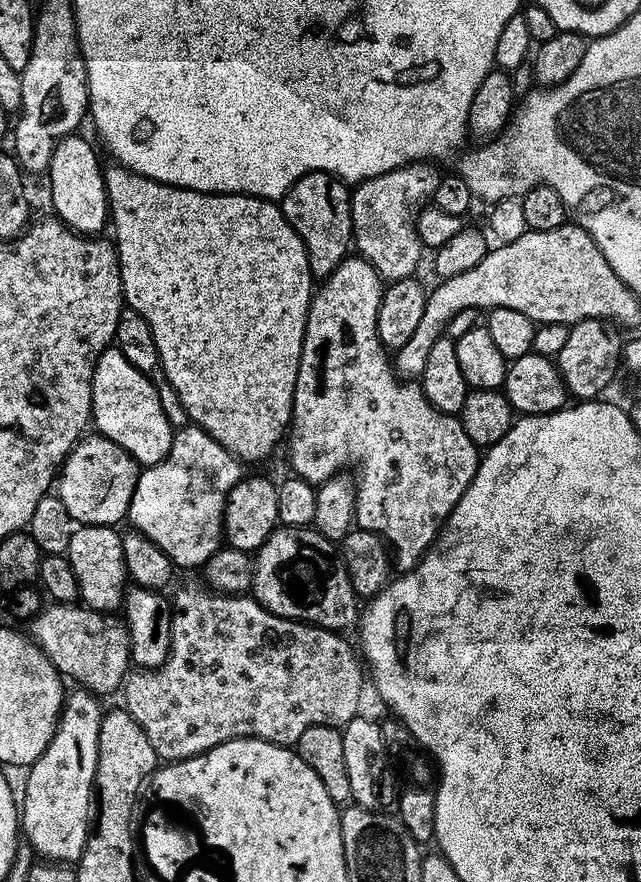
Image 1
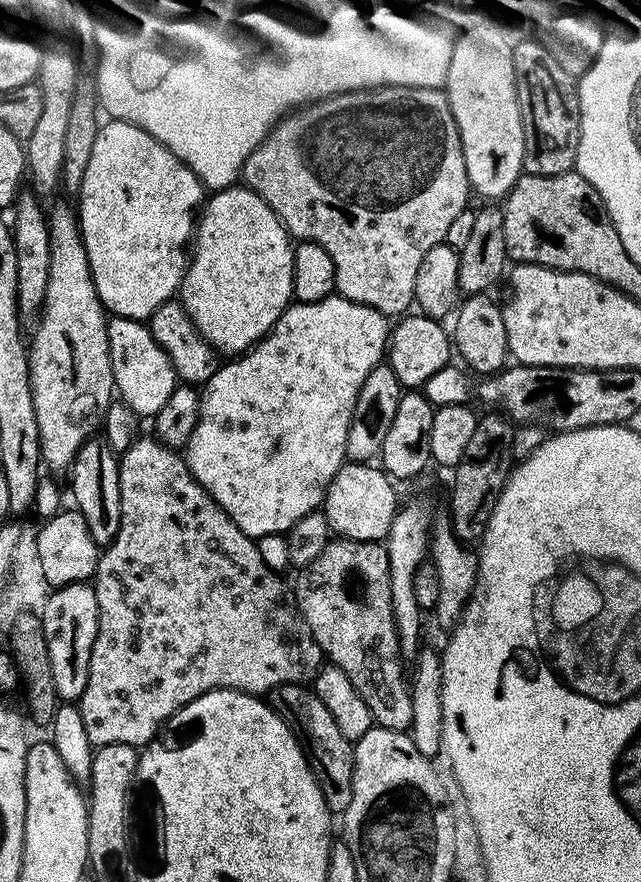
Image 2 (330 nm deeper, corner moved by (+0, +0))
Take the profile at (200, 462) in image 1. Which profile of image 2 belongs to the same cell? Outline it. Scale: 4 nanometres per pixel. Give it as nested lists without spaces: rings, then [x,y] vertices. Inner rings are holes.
[[[339,294],[309,304],[293,302],[288,305],[288,309],[278,318],[275,328],[263,340],[253,344],[249,351],[221,363],[214,378],[210,378],[202,385],[202,391],[199,393],[200,416],[193,433],[190,434],[186,449],[188,469],[192,471],[194,479],[212,495],[214,502],[218,502],[218,506],[222,506],[222,510],[230,514],[230,518],[245,534],[253,538],[287,534],[302,517],[317,511],[323,505],[324,495],[334,474],[338,474],[338,470],[346,462],[346,438],[358,390],[362,390],[370,370],[377,368],[385,359],[389,335],[390,320],[383,312],[370,306],[356,304],[353,300],[345,300]]]

